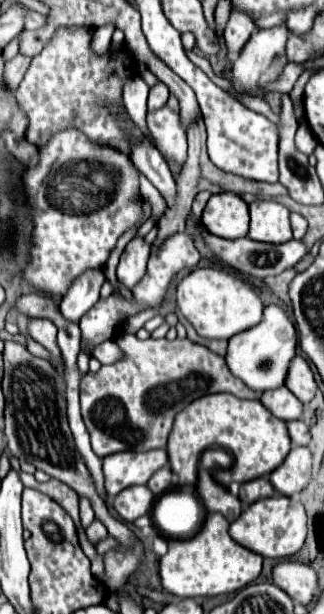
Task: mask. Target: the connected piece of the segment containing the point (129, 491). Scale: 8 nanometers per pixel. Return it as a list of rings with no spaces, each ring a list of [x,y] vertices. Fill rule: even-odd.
[[[133,485],[123,489],[115,499],[113,499],[113,507],[115,511],[123,517],[123,521],[135,521],[141,515],[147,515],[151,511],[155,497],[153,493],[149,493],[147,485]]]

